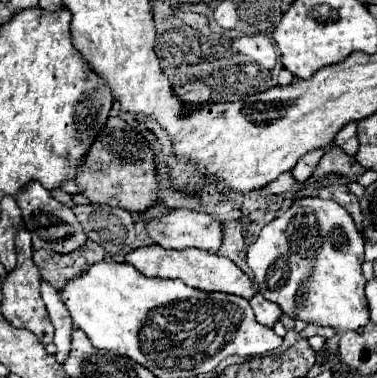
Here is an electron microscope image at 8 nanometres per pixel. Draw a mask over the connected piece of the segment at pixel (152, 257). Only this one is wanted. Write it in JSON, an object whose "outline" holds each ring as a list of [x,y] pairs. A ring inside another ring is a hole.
{"outline":[[[158,244],[138,248],[136,252],[130,252],[126,256],[126,262],[130,262],[134,268],[138,268],[144,276],[148,278],[170,278],[170,280],[182,280],[184,284],[204,290],[204,292],[226,292],[226,294],[236,294],[246,300],[250,300],[256,290],[254,282],[228,258],[196,250],[196,248],[186,248],[186,250],[166,250]]]}

